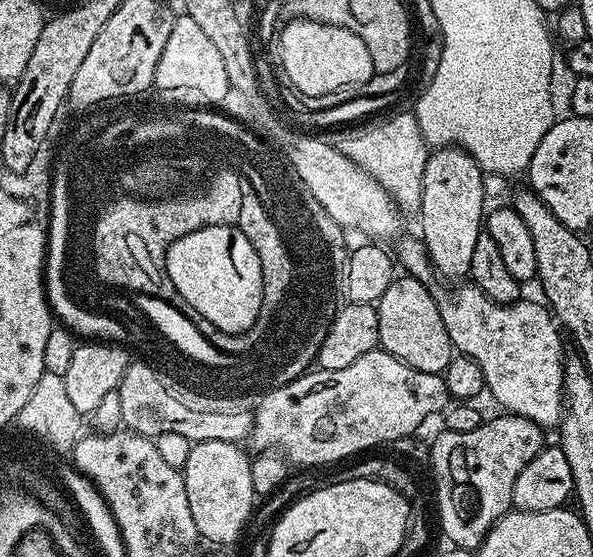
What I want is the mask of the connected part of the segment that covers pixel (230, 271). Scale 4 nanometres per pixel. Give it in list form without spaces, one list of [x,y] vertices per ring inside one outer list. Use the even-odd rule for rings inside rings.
[[[210,225],[196,229],[170,245],[165,257],[168,259],[168,268],[172,268],[172,280],[180,284],[180,292],[184,292],[184,296],[188,296],[188,300],[192,300],[192,304],[196,304],[196,308],[208,316],[208,320],[216,320],[222,330],[228,328],[231,336],[251,333],[263,304],[263,274],[254,246],[240,228],[233,225]]]

